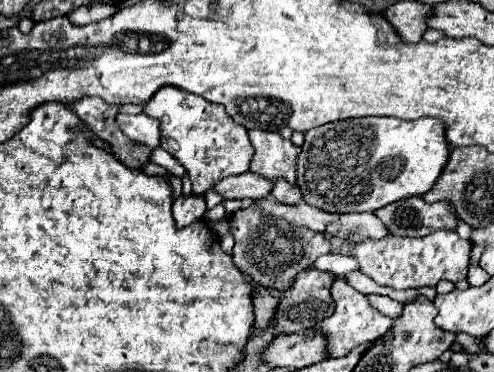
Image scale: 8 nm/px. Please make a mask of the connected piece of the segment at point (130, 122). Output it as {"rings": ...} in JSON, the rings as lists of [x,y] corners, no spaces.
{"rings":[[[140,113],[140,115],[118,115],[116,117],[116,123],[118,127],[130,135],[132,141],[138,141],[142,145],[148,145],[152,149],[160,147],[160,127],[158,127],[158,121],[156,119],[150,119],[148,115]]]}

